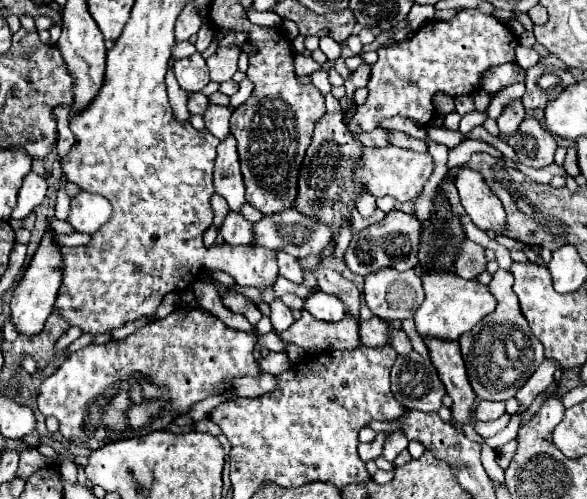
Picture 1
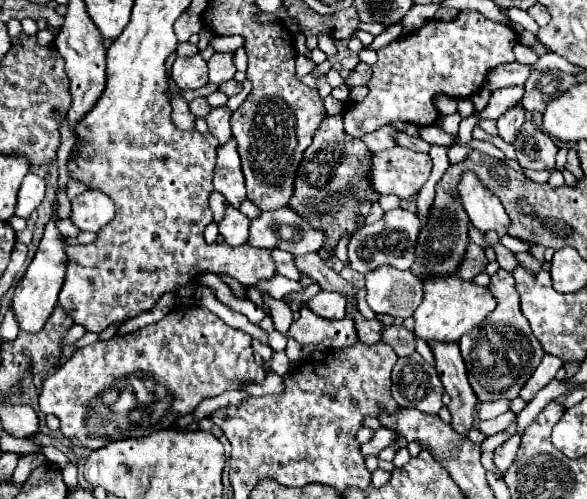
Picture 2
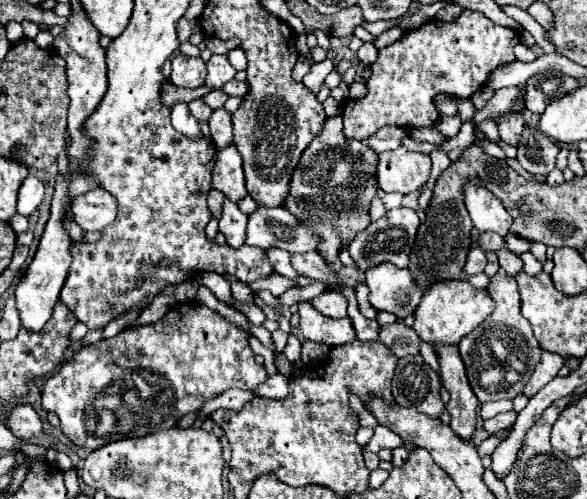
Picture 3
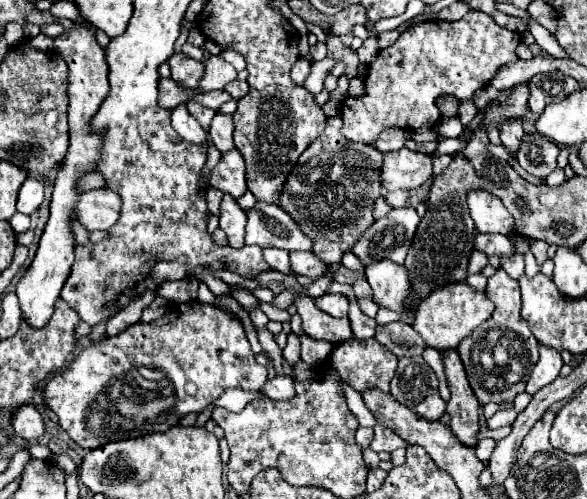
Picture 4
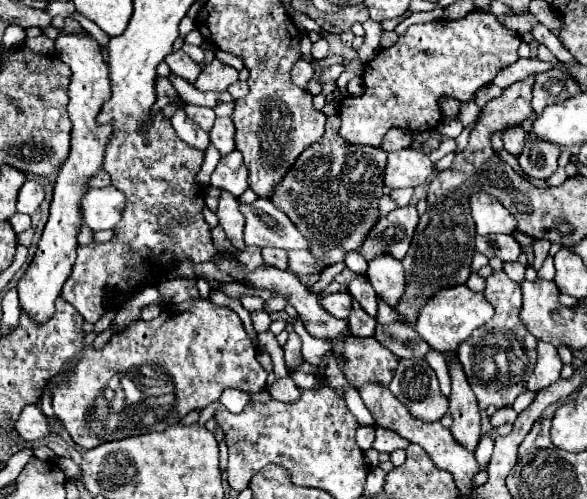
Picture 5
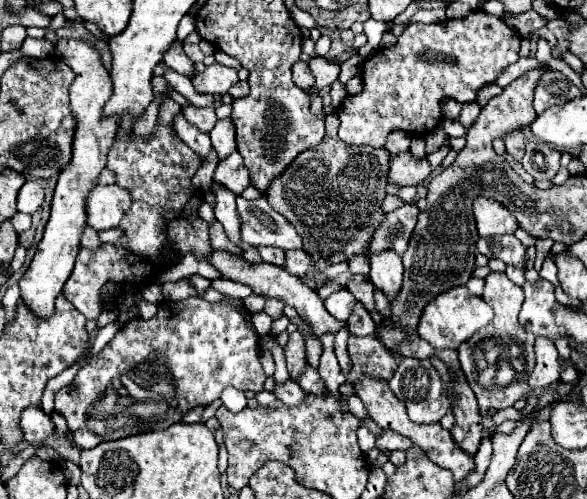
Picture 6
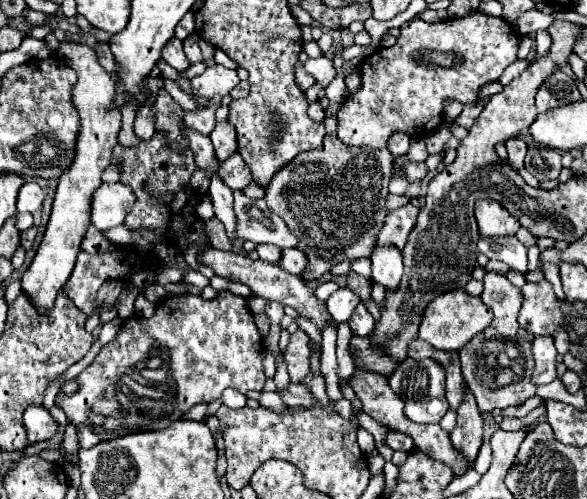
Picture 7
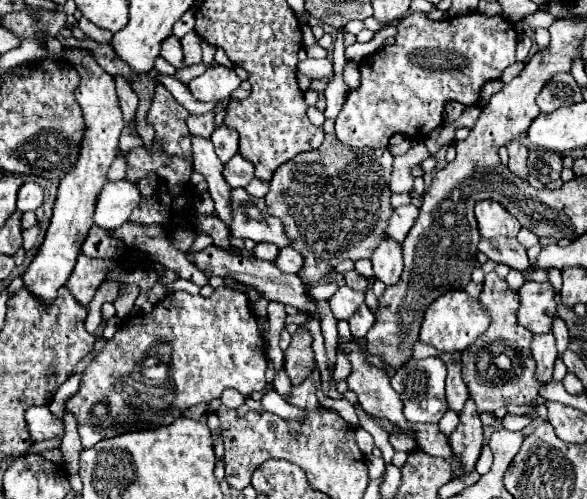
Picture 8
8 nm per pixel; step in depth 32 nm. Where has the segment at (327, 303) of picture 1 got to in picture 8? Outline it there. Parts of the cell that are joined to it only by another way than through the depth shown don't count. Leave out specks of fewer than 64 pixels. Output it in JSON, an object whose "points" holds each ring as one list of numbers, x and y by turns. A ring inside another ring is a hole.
{"points":[[340,286,338,292,330,298,330,308,338,320,348,320,364,302,366,302,364,292,352,290,350,286]]}

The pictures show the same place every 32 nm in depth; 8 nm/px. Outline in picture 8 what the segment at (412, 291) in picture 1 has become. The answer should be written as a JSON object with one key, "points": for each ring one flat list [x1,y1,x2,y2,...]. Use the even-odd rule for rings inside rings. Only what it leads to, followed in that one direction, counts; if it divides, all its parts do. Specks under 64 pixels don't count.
{"points":[[384,240,372,254,376,278,384,284,396,284,402,274,402,246,396,240]]}

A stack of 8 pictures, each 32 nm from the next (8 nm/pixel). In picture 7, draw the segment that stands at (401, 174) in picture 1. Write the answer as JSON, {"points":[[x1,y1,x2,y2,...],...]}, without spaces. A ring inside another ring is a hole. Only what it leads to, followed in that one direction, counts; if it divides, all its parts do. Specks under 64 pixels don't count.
{"points":[[420,162,420,164,406,164,406,166,404,166,404,172,406,172,408,180,412,180,412,182,422,180,422,178,428,174,424,162]]}

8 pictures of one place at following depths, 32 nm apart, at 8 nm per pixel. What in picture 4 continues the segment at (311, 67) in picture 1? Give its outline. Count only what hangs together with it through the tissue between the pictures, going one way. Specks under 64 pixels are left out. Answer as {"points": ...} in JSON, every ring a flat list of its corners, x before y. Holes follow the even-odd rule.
{"points":[[298,58,291,70,291,78,298,85,304,85,304,82,311,70,310,58]]}

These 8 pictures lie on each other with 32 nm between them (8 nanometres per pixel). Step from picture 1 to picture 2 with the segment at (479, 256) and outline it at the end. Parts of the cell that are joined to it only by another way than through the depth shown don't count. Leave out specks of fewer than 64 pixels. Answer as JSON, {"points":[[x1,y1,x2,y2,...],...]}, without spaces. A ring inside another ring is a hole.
{"points":[[470,242,468,248,466,248,464,262,462,262,462,266,460,266,458,272,460,272,460,276,462,276,464,280,470,280,470,278,474,278,476,274,484,272,486,264,488,264,488,260,486,260,486,256,484,256,484,248,478,246,478,244,474,244,474,242]]}

